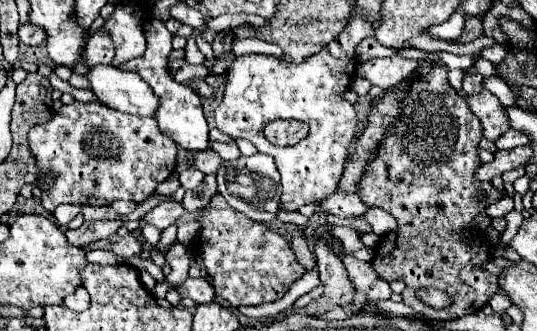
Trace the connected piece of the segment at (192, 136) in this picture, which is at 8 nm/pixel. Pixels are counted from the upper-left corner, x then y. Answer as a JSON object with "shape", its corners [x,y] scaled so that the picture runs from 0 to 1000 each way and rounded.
{"shape":[[[283,57],[268,76],[268,106],[272,106],[272,160],[257,178],[246,178],[238,190],[227,190],[227,215],[246,215],[257,221],[287,275],[287,287],[298,299],[294,329],[287,341],[287,360],[294,366],[298,396],[305,396],[328,438],[350,450],[350,456],[380,456],[387,450],[387,372],[376,341],[376,311],[372,293],[350,269],[346,257],[328,251],[317,221],[313,221],[313,166],[320,154],[320,100],[309,88],[309,76],[294,57]]]}

